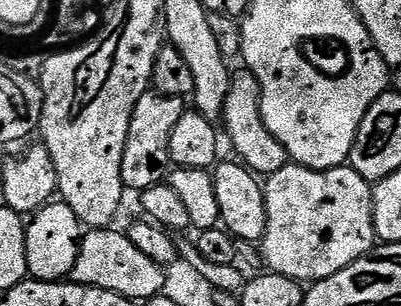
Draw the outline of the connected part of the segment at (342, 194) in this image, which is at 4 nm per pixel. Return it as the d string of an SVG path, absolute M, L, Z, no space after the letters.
M288 162L280 170L276 170L276 174L265 177L264 191L266 194L266 229L260 241L260 251L262 253L262 264L269 271L281 276L287 276L299 282L317 282L324 278L332 278L332 274L344 270L344 266L356 262L359 258L366 255L371 248L375 247L374 194L372 184L371 181L362 177L355 168L343 166L341 168L329 168L328 170L312 170L311 168L304 167L302 164Z

